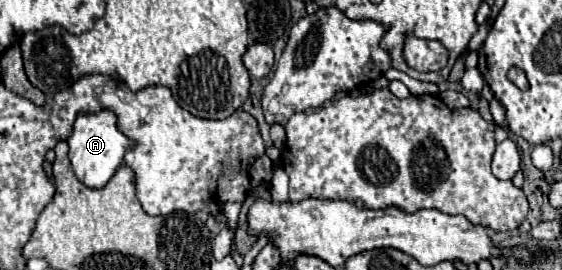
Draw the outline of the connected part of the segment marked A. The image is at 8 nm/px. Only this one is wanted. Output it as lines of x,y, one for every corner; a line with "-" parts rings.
99,110
91,114
81,112
75,118
73,132
67,138
67,144
69,144
69,160
75,176
89,188
103,188
117,172
117,168
123,164
125,150
129,148
129,138
123,132
119,132
117,118
111,110

